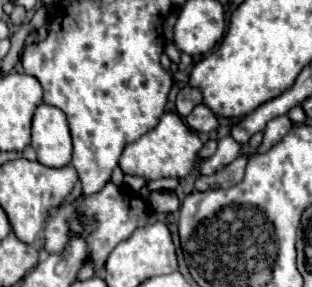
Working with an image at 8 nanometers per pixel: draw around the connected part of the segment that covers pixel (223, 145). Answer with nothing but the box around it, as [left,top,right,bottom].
[200,136,242,174]

